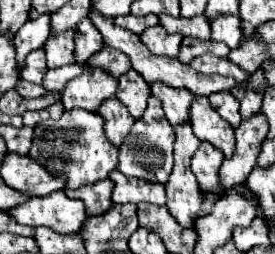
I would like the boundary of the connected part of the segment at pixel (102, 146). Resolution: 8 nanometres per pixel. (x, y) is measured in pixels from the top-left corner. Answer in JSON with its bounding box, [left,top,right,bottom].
[29,110,119,188]

